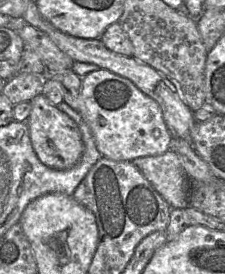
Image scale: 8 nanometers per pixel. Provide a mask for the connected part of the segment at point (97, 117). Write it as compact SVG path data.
M99 68L82 77L80 111L91 129L96 147L103 157L130 161L163 154L172 148L172 136L159 104L132 81Z

